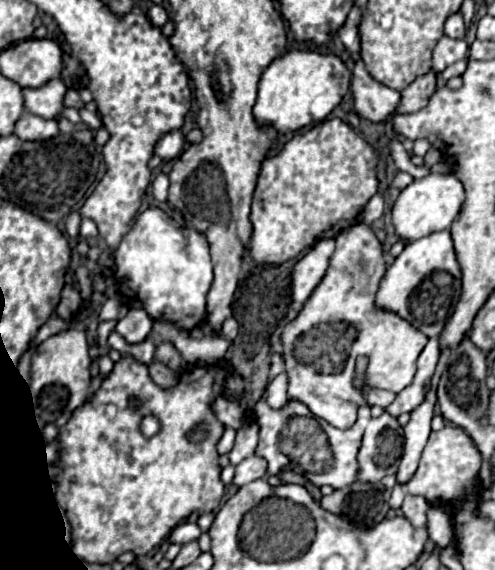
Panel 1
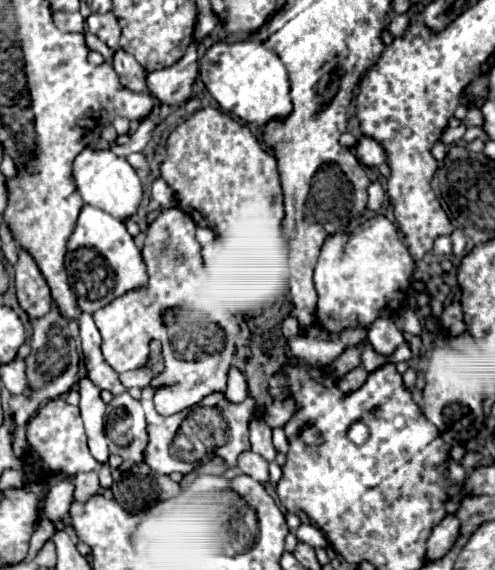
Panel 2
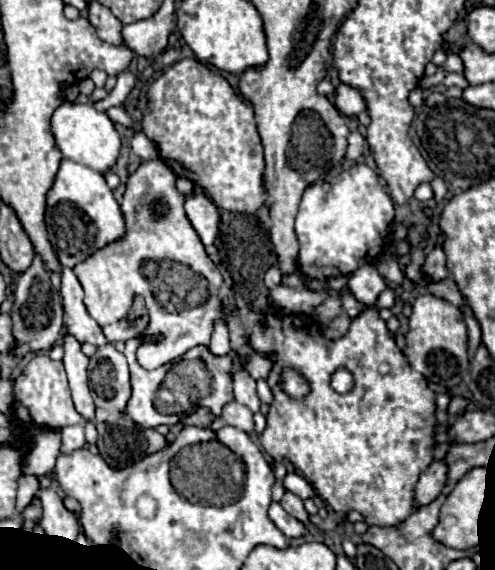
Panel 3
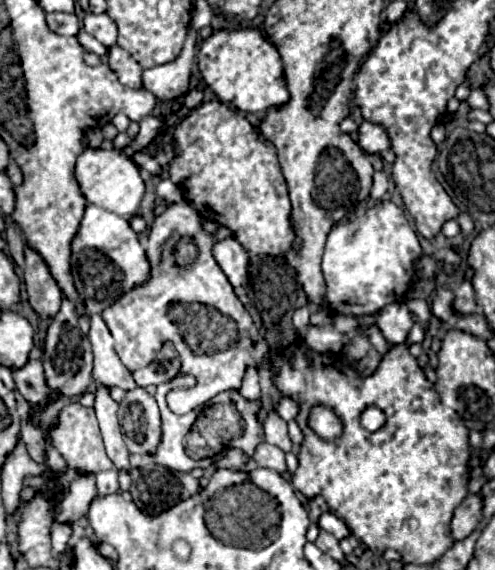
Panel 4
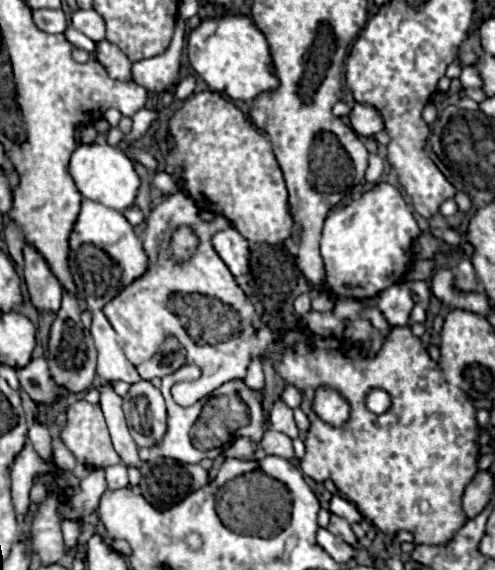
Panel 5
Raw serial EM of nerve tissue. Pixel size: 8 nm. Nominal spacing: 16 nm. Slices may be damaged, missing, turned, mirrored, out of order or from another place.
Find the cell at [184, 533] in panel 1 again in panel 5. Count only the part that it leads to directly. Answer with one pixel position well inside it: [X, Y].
[340, 506]

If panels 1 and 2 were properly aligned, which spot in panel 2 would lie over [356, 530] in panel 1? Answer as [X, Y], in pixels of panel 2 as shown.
[141, 513]

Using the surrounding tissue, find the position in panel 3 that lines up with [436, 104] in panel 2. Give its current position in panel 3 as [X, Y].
[413, 51]

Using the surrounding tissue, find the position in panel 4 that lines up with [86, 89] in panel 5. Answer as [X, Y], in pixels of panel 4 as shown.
[95, 93]

